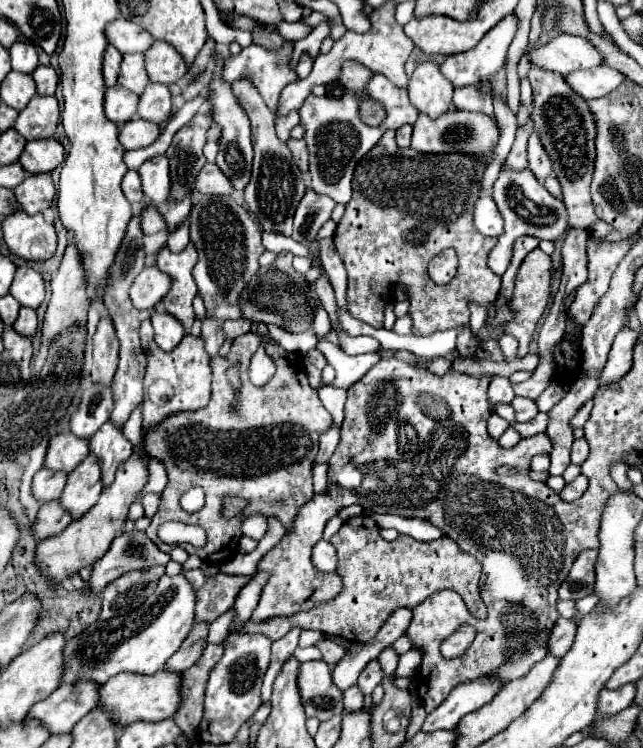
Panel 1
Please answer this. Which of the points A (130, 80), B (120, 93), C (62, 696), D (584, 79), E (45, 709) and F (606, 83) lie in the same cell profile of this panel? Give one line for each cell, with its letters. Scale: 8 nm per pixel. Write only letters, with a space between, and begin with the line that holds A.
A
B
C E
D F

